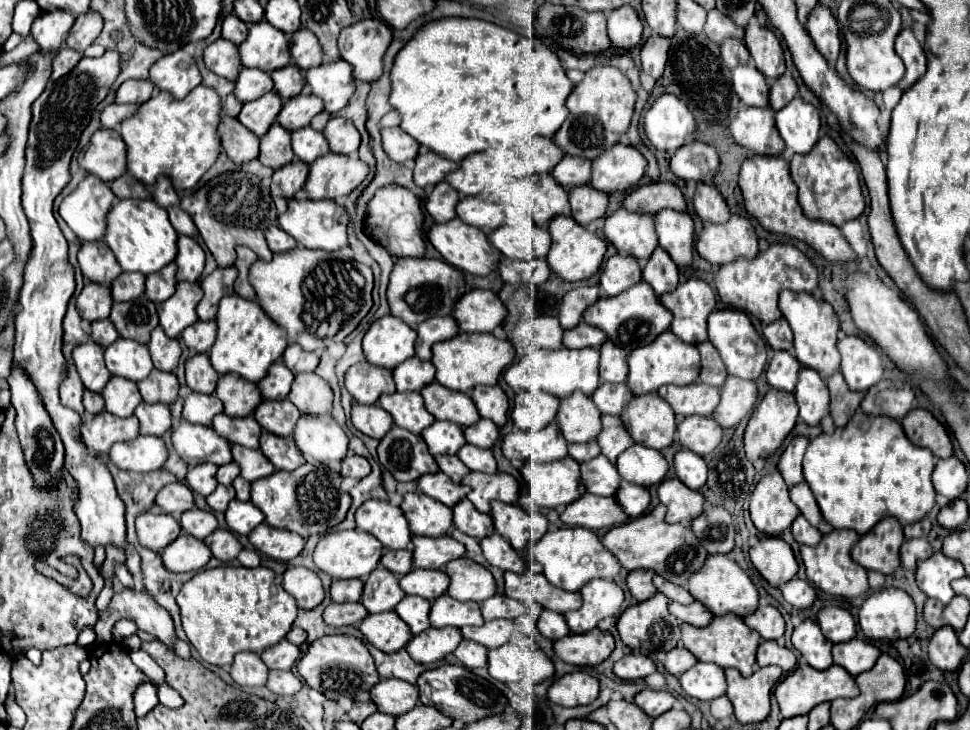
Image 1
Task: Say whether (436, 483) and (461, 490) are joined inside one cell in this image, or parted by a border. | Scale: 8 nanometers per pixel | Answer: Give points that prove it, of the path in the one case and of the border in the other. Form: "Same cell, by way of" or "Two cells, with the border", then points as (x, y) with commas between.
Same cell, by way of (449, 486)

